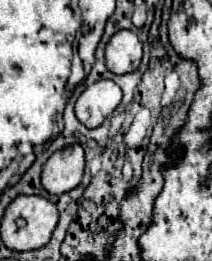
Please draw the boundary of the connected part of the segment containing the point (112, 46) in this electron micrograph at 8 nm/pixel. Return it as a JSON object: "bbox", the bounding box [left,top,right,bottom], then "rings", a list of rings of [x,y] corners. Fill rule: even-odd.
{"bbox":[106,31,142,75],"rings":[[[118,31],[106,45],[106,67],[116,75],[138,69],[142,59],[142,43],[132,31]]]}

